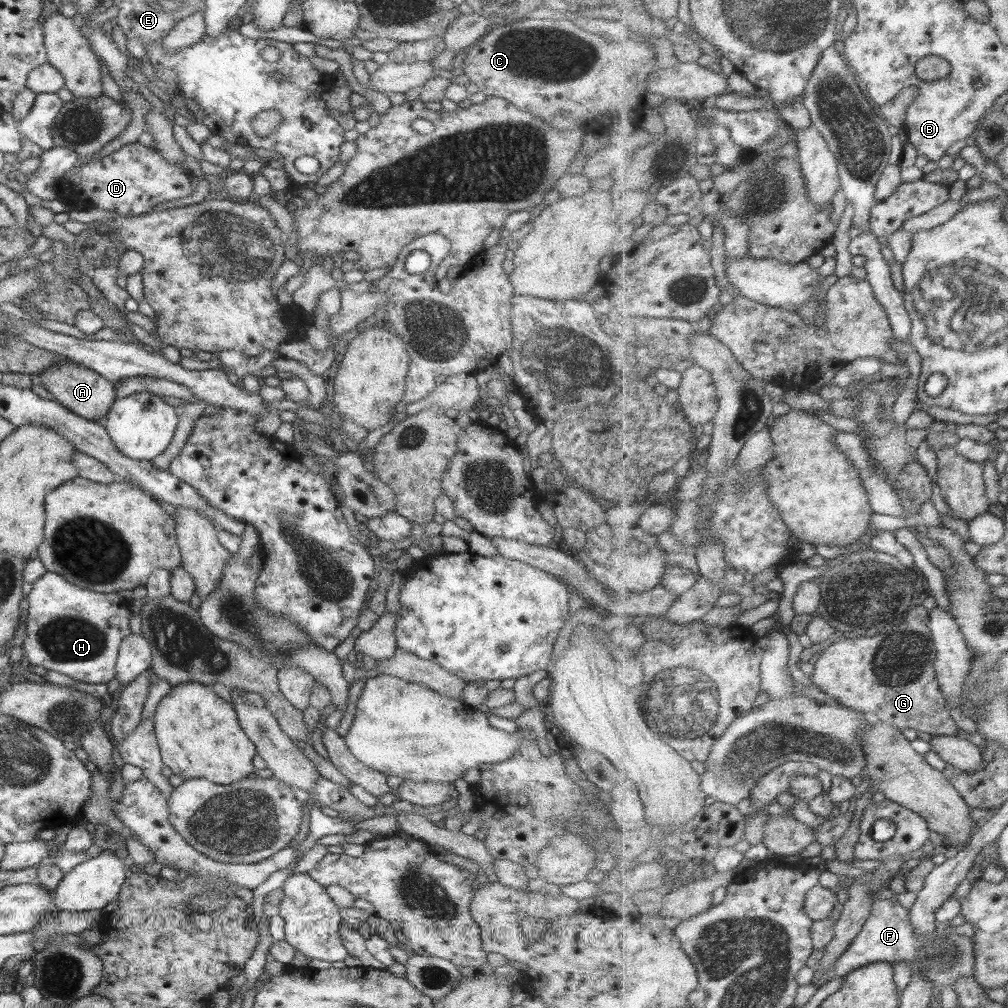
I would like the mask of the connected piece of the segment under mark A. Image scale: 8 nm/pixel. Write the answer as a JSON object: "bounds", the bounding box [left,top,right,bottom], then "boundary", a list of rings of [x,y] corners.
{"bounds":[37,361,116,422],"boundary":[[[61,361],[41,369],[37,375],[42,387],[57,400],[57,403],[88,421],[97,422],[104,418],[110,404],[116,399],[114,385],[83,365]]]}

